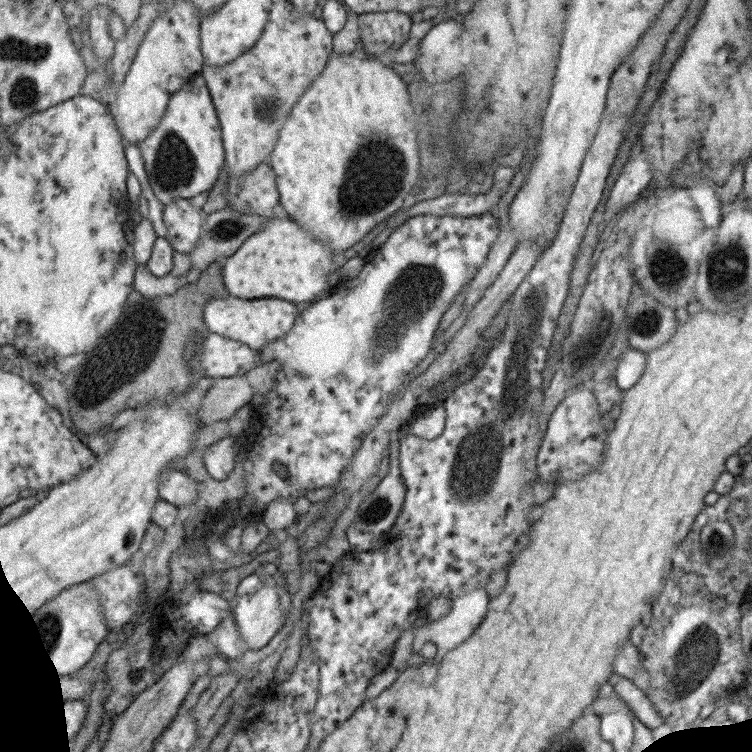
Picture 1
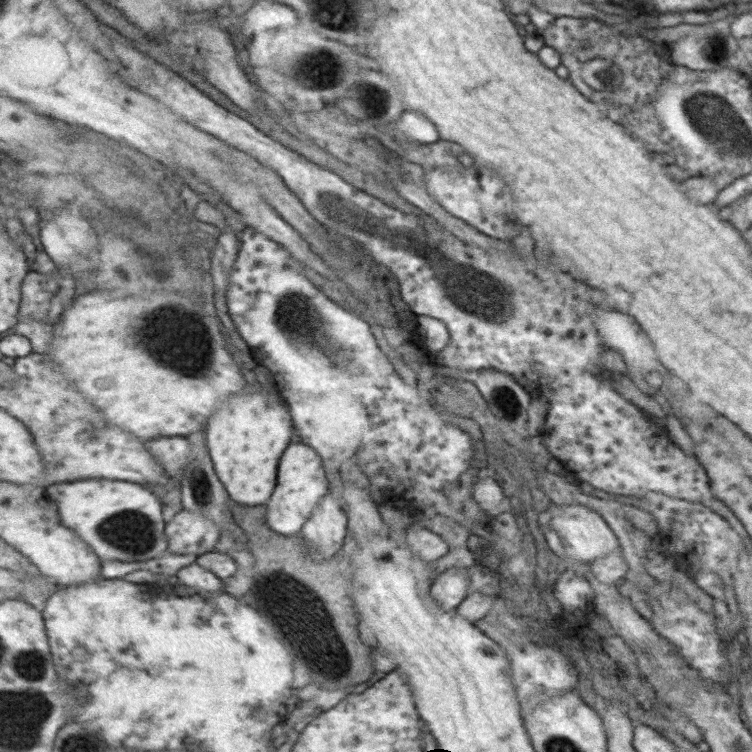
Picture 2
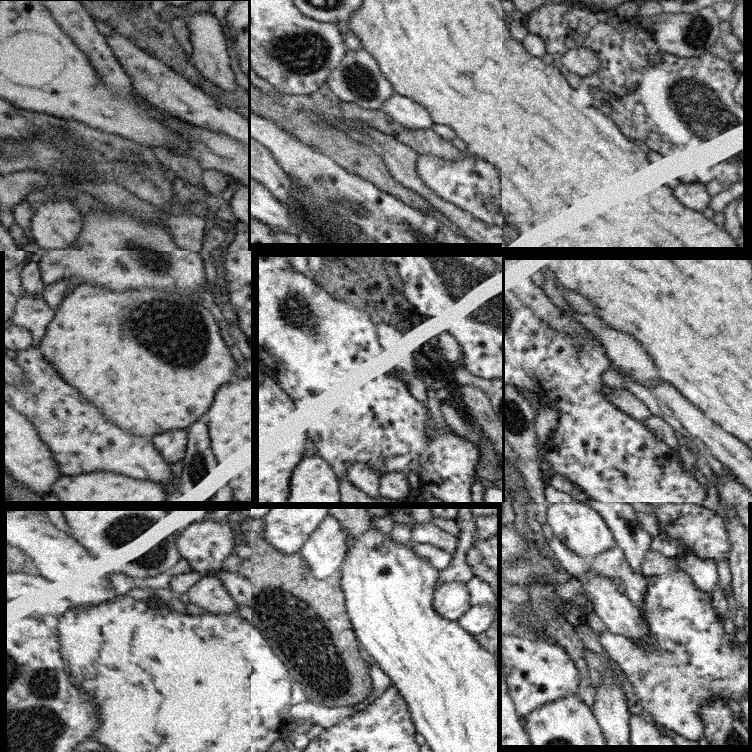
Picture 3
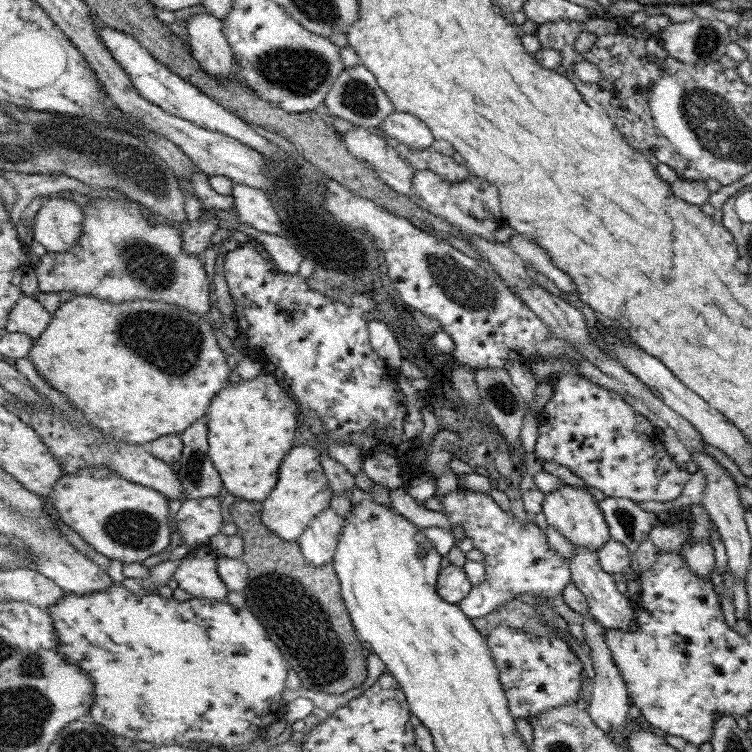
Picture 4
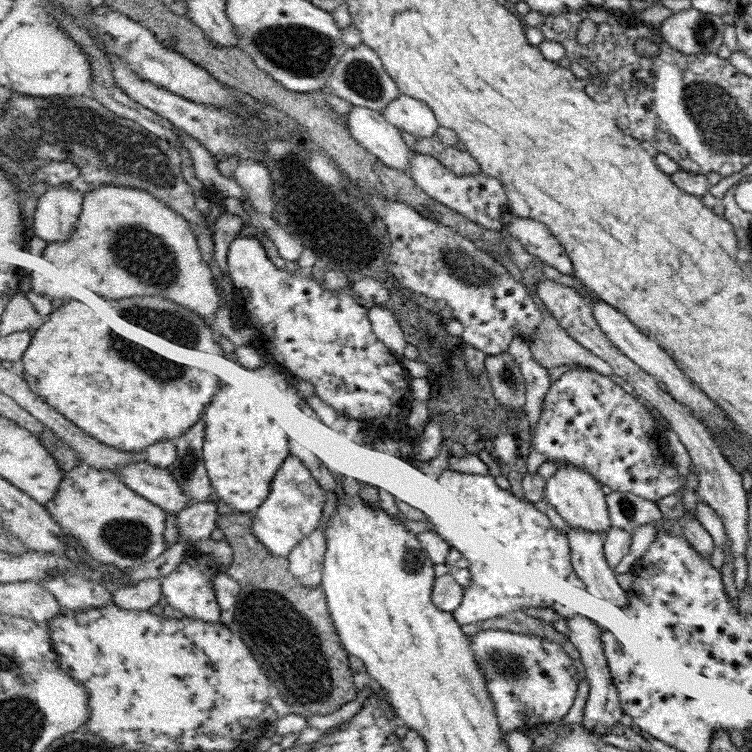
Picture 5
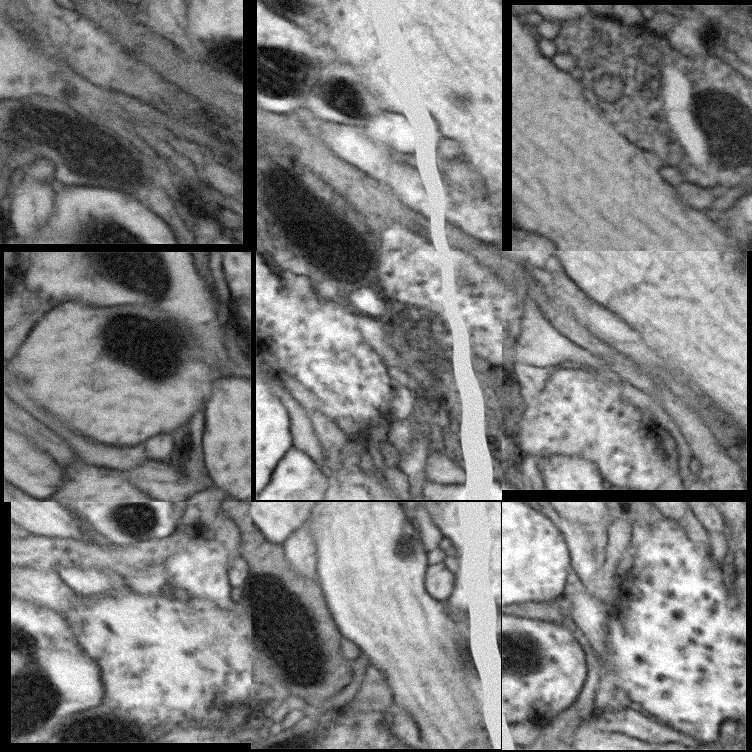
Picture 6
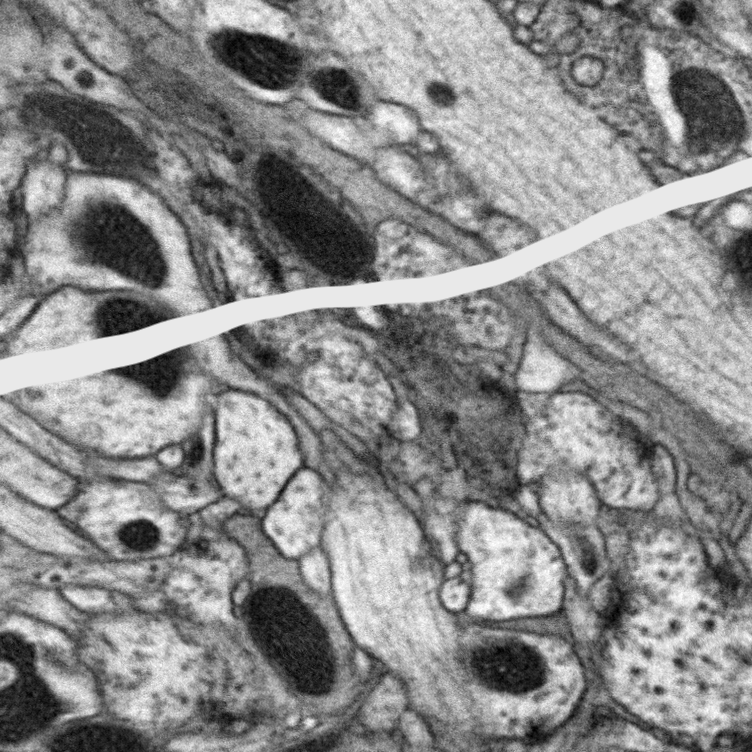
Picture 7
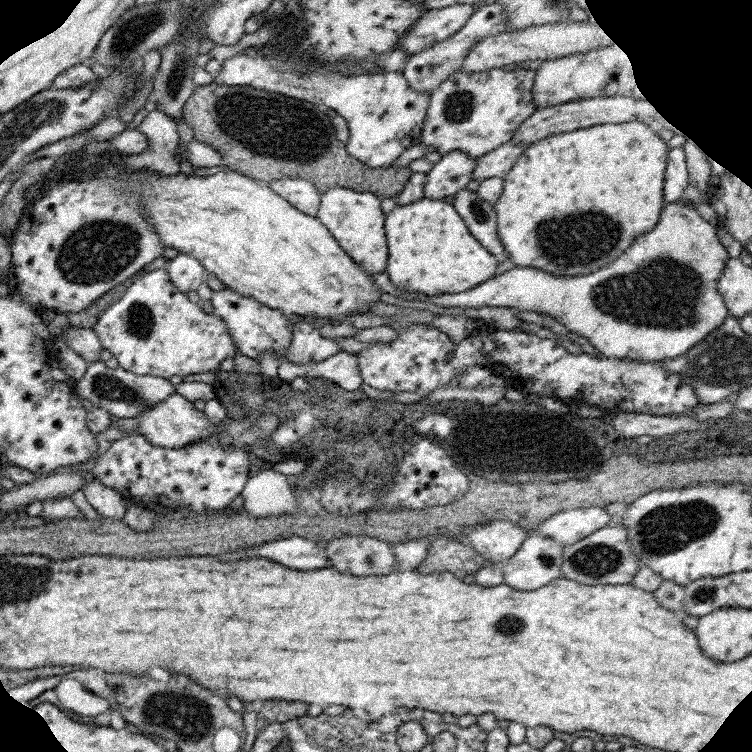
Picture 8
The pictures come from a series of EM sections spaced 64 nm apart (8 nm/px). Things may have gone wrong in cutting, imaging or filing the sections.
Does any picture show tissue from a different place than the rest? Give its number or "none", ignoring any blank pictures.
none

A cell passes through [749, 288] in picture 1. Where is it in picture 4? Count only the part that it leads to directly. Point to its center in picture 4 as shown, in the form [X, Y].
[325, 7]

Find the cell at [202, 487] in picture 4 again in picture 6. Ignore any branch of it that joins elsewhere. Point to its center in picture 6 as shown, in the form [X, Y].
[189, 455]

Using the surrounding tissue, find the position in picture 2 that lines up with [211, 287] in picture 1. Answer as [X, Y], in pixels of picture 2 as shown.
[256, 520]

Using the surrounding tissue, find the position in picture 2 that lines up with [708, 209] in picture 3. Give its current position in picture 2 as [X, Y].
[712, 204]

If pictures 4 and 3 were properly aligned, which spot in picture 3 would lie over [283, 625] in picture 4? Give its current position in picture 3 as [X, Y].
[284, 642]

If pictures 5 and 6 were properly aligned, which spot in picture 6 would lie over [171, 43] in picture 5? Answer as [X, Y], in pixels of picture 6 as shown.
[141, 54]

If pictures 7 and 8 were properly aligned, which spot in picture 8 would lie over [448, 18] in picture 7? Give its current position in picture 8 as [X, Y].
[553, 687]

